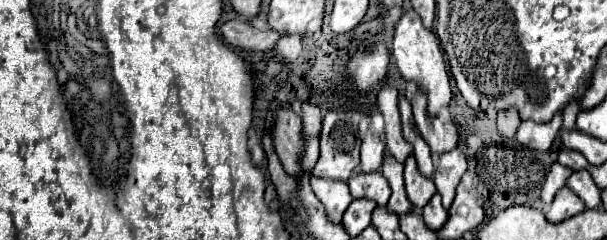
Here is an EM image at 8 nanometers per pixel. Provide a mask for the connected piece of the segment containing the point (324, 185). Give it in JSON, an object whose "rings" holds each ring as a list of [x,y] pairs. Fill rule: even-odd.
{"rings":[[[311,179],[313,193],[323,203],[327,217],[331,223],[341,223],[341,215],[345,207],[353,201],[349,187],[345,181],[329,181],[329,179]]]}

